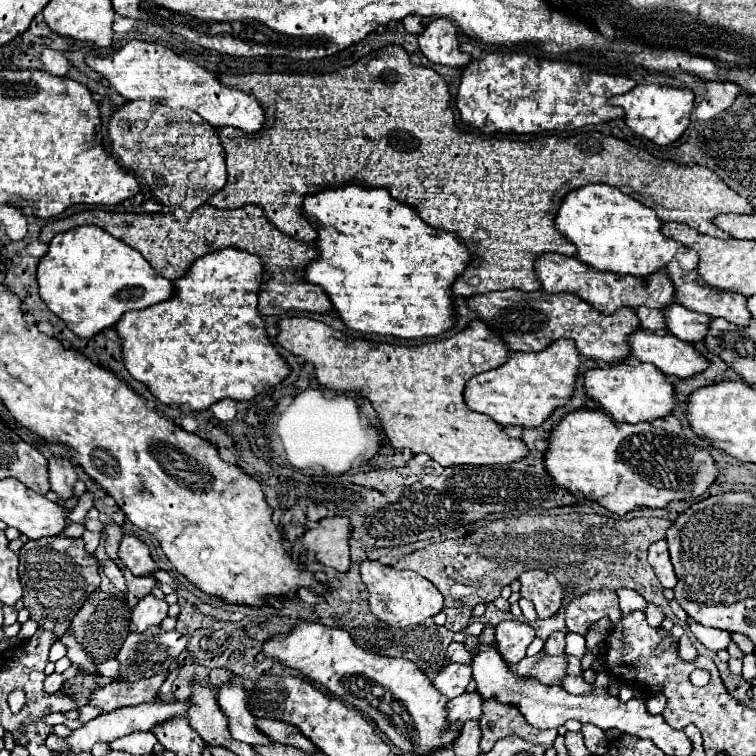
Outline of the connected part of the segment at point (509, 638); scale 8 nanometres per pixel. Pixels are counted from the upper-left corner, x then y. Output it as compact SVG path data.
M504 620L496 626L496 650L506 662L518 662L526 656L526 648L534 640L534 628L520 620Z

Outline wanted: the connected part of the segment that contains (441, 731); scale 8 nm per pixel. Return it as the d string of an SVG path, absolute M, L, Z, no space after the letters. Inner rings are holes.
M298 620L288 634L276 634L262 644L262 652L282 664L302 672L310 680L328 688L342 702L368 714L376 726L404 752L430 754L458 736L458 730L446 730L446 698L432 686L428 676L406 658L388 658L356 646L342 628L330 628L320 622Z

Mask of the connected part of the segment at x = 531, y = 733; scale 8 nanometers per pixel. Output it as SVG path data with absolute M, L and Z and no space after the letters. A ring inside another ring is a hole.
M496 698L484 700L482 708L484 708L484 714L480 718L480 730L482 730L480 748L482 748L482 752L490 752L498 738L512 736L512 734L518 734L520 738L530 740L530 742L544 746L548 750L548 748L552 748L552 742L558 736L556 730L538 730L538 728L530 726L516 706L496 702Z

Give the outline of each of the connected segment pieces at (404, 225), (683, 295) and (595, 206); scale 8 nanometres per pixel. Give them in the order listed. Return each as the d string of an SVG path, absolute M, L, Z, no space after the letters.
M342 186L342 188L328 188L328 190L322 190L318 194L310 194L304 198L304 206L302 206L302 212L304 216L316 216L318 224L320 224L320 236L316 238L316 248L318 248L318 258L312 260L308 266L306 266L306 280L310 284L316 284L320 286L334 310L338 312L340 320L354 332L362 332L362 334L380 334L380 336L394 336L394 338L426 338L426 336L438 336L442 334L444 330L452 328L454 326L454 310L452 310L452 294L450 294L450 286L454 282L454 278L466 268L466 264L470 262L470 254L468 250L458 242L456 234L450 234L450 232L444 232L444 230L436 230L428 224L424 224L420 220L420 216L416 214L416 210L412 210L410 206L406 204L400 204L396 202L388 190L384 188L358 188L358 186Z
M674 262L668 264L666 270L674 282L674 300L678 304L712 318L726 318L736 326L748 326L750 312L746 308L746 296L710 288L696 270L684 272Z
M586 184L568 192L554 216L554 226L576 246L576 258L600 272L620 276L648 276L664 268L674 256L684 270L692 270L698 254L684 248L680 242L662 236L660 218L652 208L622 194L608 184Z

